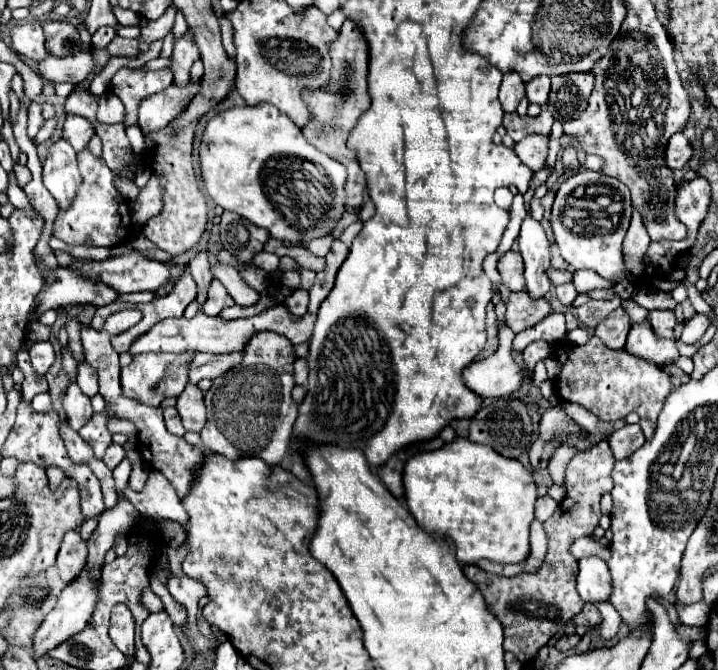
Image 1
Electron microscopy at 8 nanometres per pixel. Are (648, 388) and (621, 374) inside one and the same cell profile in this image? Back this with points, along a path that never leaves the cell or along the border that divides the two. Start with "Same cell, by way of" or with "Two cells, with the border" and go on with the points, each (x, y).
Same cell, by way of (634, 382)

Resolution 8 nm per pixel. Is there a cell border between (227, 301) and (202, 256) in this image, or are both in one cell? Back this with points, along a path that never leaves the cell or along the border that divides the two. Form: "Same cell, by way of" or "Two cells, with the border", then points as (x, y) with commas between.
Two cells, with the border (200, 306), (207, 300), (208, 288), (210, 286), (211, 281), (214, 278)

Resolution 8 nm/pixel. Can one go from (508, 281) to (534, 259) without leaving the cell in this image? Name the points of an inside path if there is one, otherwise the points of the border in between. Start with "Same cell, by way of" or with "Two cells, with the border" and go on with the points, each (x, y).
Two cells, with the border (516, 248), (521, 252), (524, 261), (524, 280), (526, 281), (526, 290)

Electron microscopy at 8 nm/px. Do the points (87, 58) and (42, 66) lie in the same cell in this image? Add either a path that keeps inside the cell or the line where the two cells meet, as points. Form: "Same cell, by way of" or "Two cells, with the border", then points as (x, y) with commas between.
Same cell, by way of (48, 66)

